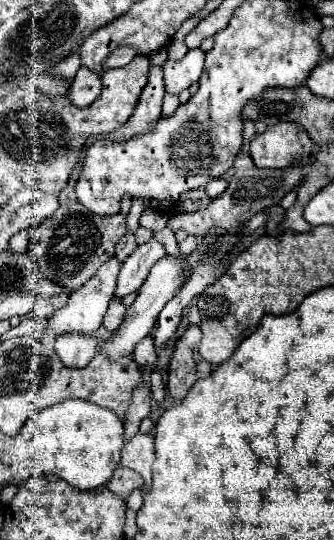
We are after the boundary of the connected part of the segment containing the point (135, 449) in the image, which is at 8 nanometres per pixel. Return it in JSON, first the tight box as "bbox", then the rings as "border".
{"bbox":[121,432,155,489],"border":[[[137,432],[137,436],[129,440],[129,444],[125,444],[121,452],[121,464],[141,474],[149,489],[152,484],[153,458],[155,458],[153,438],[141,432]]]}

